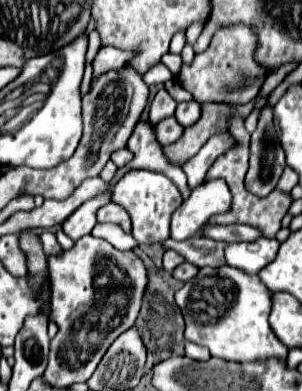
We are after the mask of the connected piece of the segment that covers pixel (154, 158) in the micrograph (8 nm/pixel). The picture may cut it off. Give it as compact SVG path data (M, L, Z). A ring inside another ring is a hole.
M138 120L134 134L128 140L128 148L134 152L134 160L120 168L116 178L112 180L112 184L130 168L144 168L144 170L154 170L154 172L162 172L166 174L182 192L182 196L186 198L190 194L190 186L186 180L186 174L180 166L172 166L172 162L168 160L168 156L164 154L164 150L160 148L160 142L156 142L156 134L152 134L152 122L150 120Z

